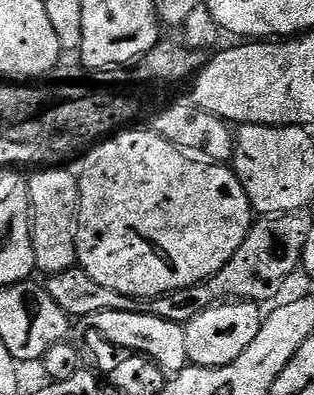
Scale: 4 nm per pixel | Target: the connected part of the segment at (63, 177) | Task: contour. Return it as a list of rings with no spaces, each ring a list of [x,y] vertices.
[[[42,169],[39,175],[34,175],[28,179],[30,188],[30,232],[32,233],[32,245],[34,246],[34,266],[39,272],[43,271],[43,276],[49,277],[56,273],[64,273],[68,269],[75,267],[78,261],[78,241],[76,238],[76,216],[78,213],[78,175],[70,171],[54,171],[58,169]]]

